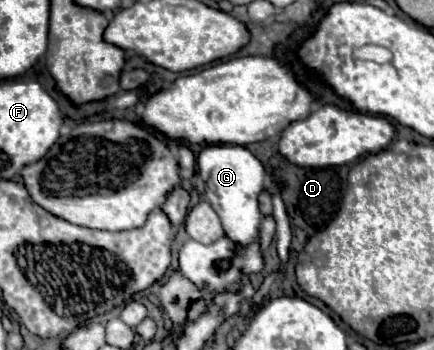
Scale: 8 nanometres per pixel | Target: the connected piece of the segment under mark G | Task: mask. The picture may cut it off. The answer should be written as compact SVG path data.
M208 144L198 154L198 172L204 180L206 198L218 212L226 236L240 246L254 242L262 220L262 212L258 208L258 194L264 190L266 180L266 170L262 162L244 146Z

